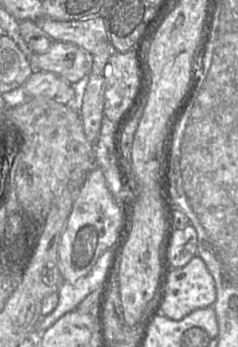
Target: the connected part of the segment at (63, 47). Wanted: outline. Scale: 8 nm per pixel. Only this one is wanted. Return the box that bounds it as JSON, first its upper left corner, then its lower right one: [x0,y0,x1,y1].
[29,42,92,85]

